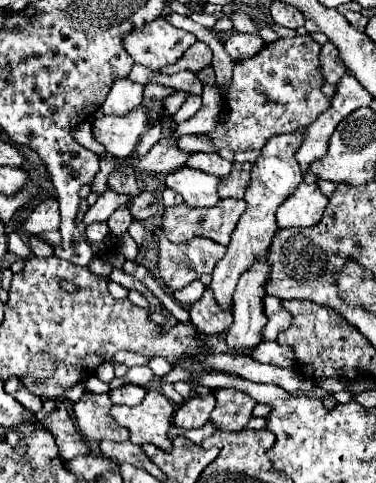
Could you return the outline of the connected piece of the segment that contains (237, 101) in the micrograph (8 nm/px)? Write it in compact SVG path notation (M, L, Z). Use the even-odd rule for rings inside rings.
M306 34L276 40L266 44L250 60L236 62L232 84L224 98L228 118L206 134L212 146L216 150L228 148L232 152L248 148L260 150L272 136L304 132L330 106L330 100L322 92L324 78L318 70L318 54L320 46Z

